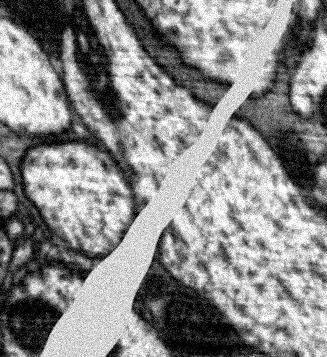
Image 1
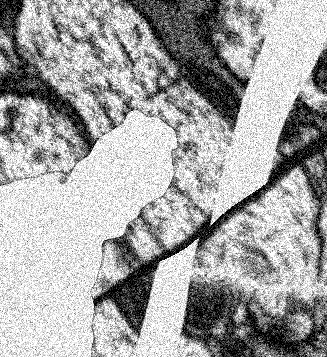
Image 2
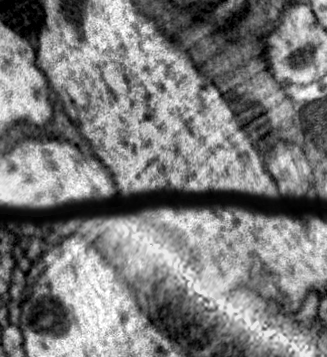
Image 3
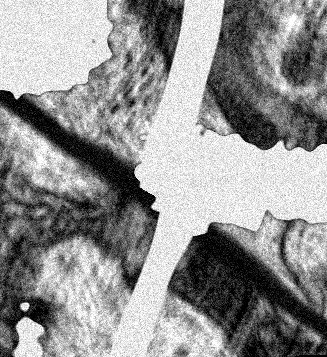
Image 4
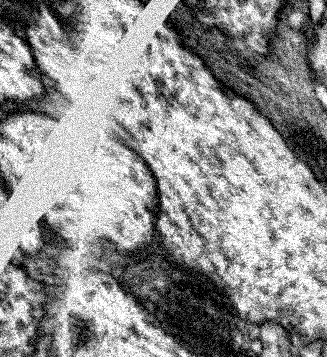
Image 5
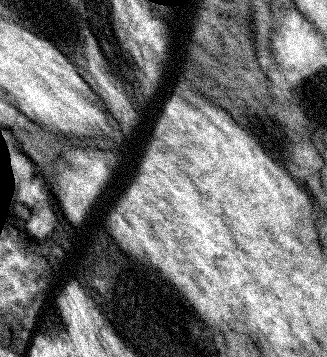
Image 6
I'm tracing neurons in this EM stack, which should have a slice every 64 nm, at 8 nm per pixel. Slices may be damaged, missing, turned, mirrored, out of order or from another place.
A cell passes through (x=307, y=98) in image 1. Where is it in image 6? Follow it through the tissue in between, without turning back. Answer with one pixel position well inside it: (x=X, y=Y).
(x=301, y=53)

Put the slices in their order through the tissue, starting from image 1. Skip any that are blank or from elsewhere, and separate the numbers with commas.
1, 6, 5, 3, 4, 2

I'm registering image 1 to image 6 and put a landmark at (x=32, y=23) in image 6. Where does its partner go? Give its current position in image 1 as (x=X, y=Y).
(x=11, y=10)

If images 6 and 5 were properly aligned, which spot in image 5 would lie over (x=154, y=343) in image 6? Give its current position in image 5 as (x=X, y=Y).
(x=209, y=346)

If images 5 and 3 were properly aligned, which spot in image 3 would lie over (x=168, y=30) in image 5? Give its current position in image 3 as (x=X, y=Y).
(x=155, y=46)

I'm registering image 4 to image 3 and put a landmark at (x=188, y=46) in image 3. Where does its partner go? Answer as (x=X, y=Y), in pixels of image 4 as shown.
(x=166, y=57)

